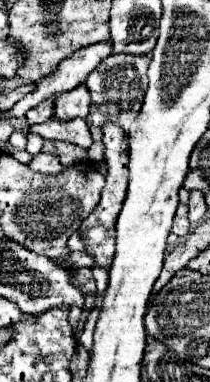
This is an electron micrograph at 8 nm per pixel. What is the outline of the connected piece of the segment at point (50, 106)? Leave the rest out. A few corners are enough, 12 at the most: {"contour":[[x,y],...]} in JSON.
{"contour":[[44,100],[26,114],[30,124],[54,116],[54,100]]}

